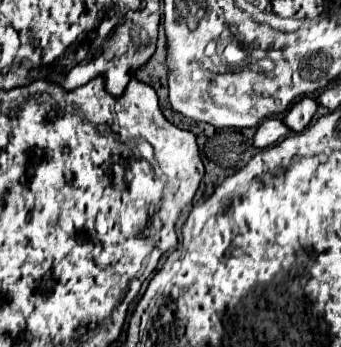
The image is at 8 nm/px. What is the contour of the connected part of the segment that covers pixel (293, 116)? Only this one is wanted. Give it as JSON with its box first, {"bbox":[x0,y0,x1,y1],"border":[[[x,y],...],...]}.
{"bbox":[284,97,318,133],"border":[[[304,97],[286,113],[284,123],[288,127],[292,127],[292,131],[296,131],[296,133],[304,131],[310,125],[316,109],[318,109],[318,103],[314,99],[310,99],[310,97]]]}

